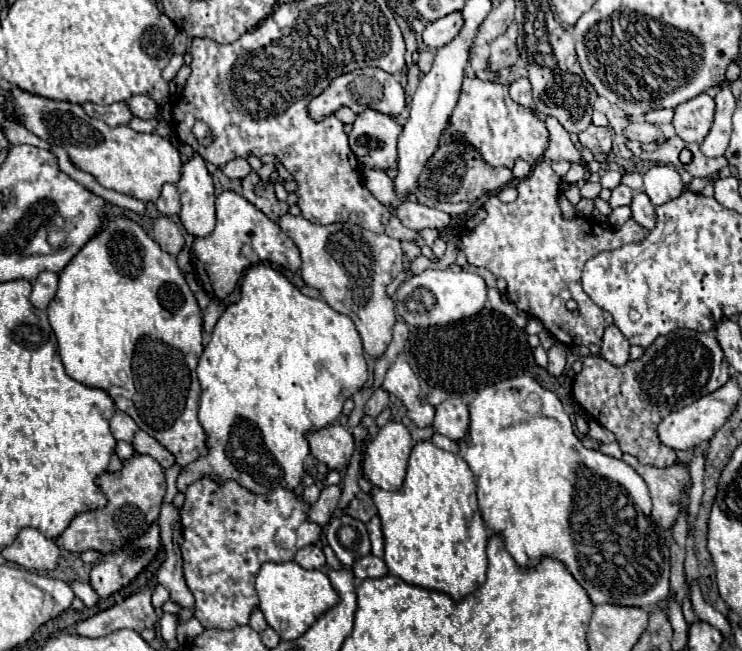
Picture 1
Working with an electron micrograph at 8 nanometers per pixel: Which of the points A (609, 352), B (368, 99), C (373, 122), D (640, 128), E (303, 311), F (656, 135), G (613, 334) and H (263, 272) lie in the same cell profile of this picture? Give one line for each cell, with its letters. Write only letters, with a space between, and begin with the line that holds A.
A G
B
C
D F
E H

